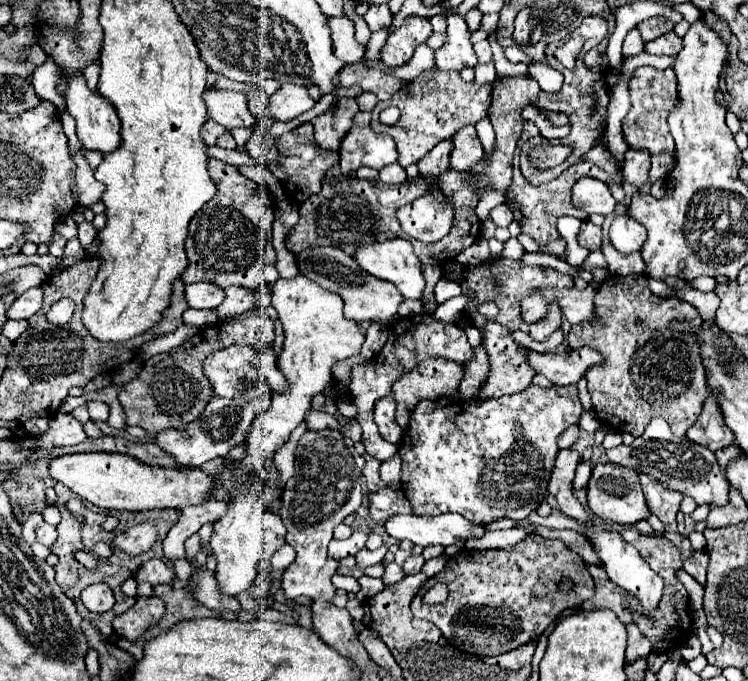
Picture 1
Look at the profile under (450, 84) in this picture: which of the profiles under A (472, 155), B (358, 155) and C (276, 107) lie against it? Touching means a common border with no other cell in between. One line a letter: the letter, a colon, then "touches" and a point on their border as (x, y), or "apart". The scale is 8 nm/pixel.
A: touches (459, 129)
B: touches (389, 135)
C: apart

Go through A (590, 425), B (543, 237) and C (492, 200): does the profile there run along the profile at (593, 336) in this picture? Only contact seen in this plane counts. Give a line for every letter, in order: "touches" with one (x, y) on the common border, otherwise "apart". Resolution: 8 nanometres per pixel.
A: touches (596, 416)
B: apart
C: apart

